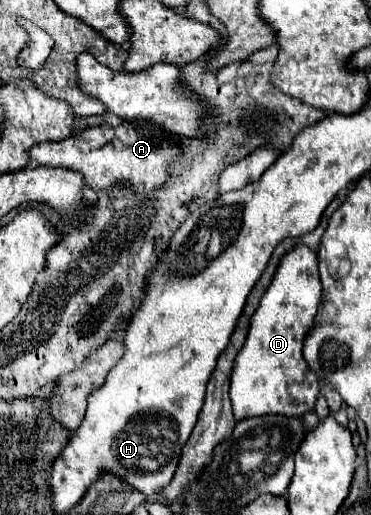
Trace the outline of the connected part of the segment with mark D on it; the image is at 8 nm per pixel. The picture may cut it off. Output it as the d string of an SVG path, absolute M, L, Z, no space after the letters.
M297 244L291 252L287 252L281 258L279 268L271 280L271 286L265 290L261 304L251 318L245 346L235 358L235 366L230 376L229 396L233 416L237 422L251 416L263 416L263 414L303 416L305 412L313 410L319 394L319 384L317 384L317 376L313 374L313 370L309 370L303 358L303 340L309 328L313 326L313 318L317 314L319 304L321 304L321 282L317 270L317 254L311 252L305 244Z

